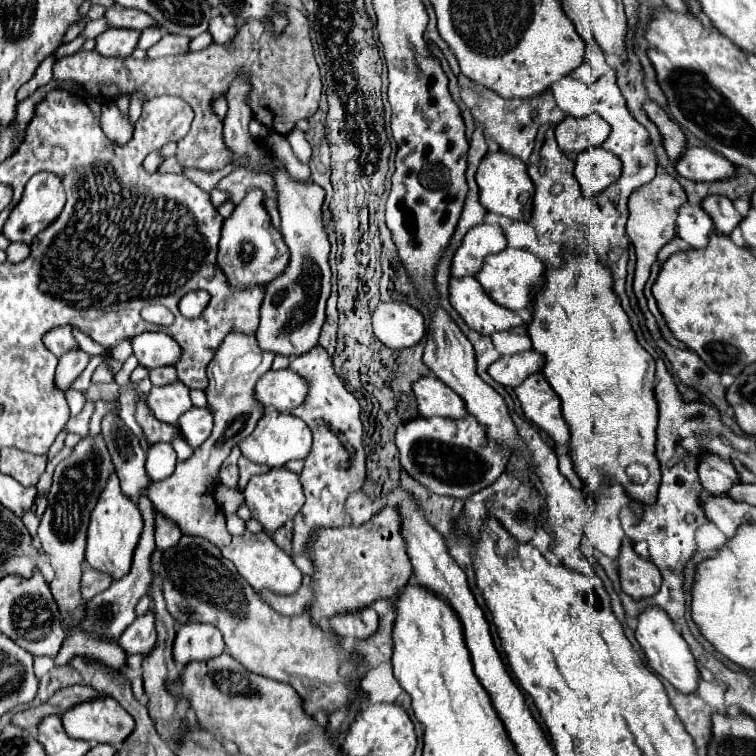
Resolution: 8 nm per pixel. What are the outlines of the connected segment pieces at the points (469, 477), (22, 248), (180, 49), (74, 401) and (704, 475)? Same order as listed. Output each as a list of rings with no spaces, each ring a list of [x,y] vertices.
[[[419,416],[409,422],[401,422],[397,428],[397,448],[401,466],[409,476],[435,494],[461,500],[491,486],[501,476],[509,458],[509,452],[501,452],[495,444],[485,440],[481,424],[471,416],[457,420]]]
[[[23,242],[9,244],[9,248],[7,248],[9,262],[21,262],[21,260],[25,260],[25,256],[29,256],[29,244],[23,244]]]
[[[165,34],[153,48],[147,50],[149,58],[159,58],[159,56],[171,56],[171,54],[185,54],[189,52],[189,38],[187,36],[177,36],[177,34]]]
[[[69,390],[69,392],[65,394],[65,398],[67,398],[67,404],[69,404],[71,416],[77,416],[77,414],[83,410],[85,402],[87,402],[83,390]]]
[[[701,456],[699,464],[699,480],[707,494],[725,496],[731,486],[739,484],[739,474],[733,464],[723,462],[719,456]]]

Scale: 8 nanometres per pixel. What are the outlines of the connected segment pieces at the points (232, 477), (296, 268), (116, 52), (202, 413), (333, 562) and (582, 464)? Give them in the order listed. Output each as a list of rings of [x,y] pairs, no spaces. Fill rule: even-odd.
[[[235,446],[231,450],[231,454],[227,456],[227,460],[223,462],[223,466],[221,466],[221,472],[219,472],[221,484],[231,486],[231,488],[237,486],[237,482],[239,482],[239,466],[237,466],[237,460],[239,460],[239,456],[241,456],[241,450],[239,450],[239,446]]]
[[[273,172],[279,190],[279,214],[281,234],[291,250],[291,264],[281,278],[273,280],[265,288],[265,300],[261,304],[261,322],[257,328],[257,344],[261,350],[301,356],[317,344],[321,326],[325,322],[325,302],[331,292],[331,268],[329,268],[329,240],[321,222],[323,190],[315,182],[299,184],[289,178],[287,172]]]
[[[109,28],[97,36],[95,50],[103,56],[131,56],[137,48],[141,32],[137,30],[123,30],[123,28]]]
[[[189,408],[177,420],[177,428],[191,448],[199,448],[213,430],[213,418],[207,408]]]
[[[397,506],[381,508],[369,522],[361,526],[345,526],[345,528],[321,528],[311,536],[311,558],[313,566],[317,566],[317,576],[313,576],[313,584],[317,584],[317,600],[313,602],[313,610],[309,614],[313,622],[321,616],[331,618],[337,612],[355,612],[361,610],[375,600],[391,598],[399,592],[399,588],[409,582],[415,574],[407,556],[407,544],[401,534],[401,514],[397,514]]]
[[[561,252],[561,264],[551,266],[545,264],[543,288],[533,296],[533,318],[527,324],[527,334],[533,342],[533,350],[545,356],[543,376],[551,384],[551,388],[561,398],[563,416],[571,430],[571,448],[573,448],[573,464],[577,474],[583,478],[589,496],[597,496],[601,476],[617,480],[627,496],[635,502],[655,502],[661,472],[655,458],[655,428],[657,428],[657,402],[653,394],[655,380],[655,362],[647,350],[637,342],[635,330],[629,322],[629,316],[621,308],[621,300],[613,290],[613,274],[611,268],[601,264],[601,260],[591,254],[573,254]],[[633,462],[641,462],[649,470],[647,482],[639,484],[627,476],[627,466]]]

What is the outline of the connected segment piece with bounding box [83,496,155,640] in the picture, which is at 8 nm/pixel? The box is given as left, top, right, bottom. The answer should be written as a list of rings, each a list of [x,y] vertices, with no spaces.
[[[139,498],[138,508],[145,520],[145,528],[141,534],[141,540],[135,548],[135,556],[133,556],[133,566],[129,576],[113,582],[105,592],[97,594],[95,598],[89,600],[89,614],[83,622],[83,628],[89,632],[95,632],[99,636],[107,636],[107,638],[119,638],[121,632],[125,630],[125,626],[129,626],[135,620],[135,604],[139,602],[141,596],[145,596],[151,588],[153,582],[153,568],[151,568],[151,556],[155,552],[155,538],[154,538],[154,523],[155,511],[152,502],[149,498]]]

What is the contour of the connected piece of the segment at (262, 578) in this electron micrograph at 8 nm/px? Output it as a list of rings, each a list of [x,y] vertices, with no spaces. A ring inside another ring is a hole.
[[[245,532],[243,536],[233,536],[231,544],[225,546],[221,552],[227,560],[231,560],[235,564],[239,574],[253,586],[255,592],[267,590],[267,592],[273,592],[279,596],[289,596],[289,594],[295,594],[301,586],[301,580],[303,580],[301,570],[293,564],[289,554],[281,552],[273,544],[273,540],[269,538],[267,532],[259,532],[259,534]]]

